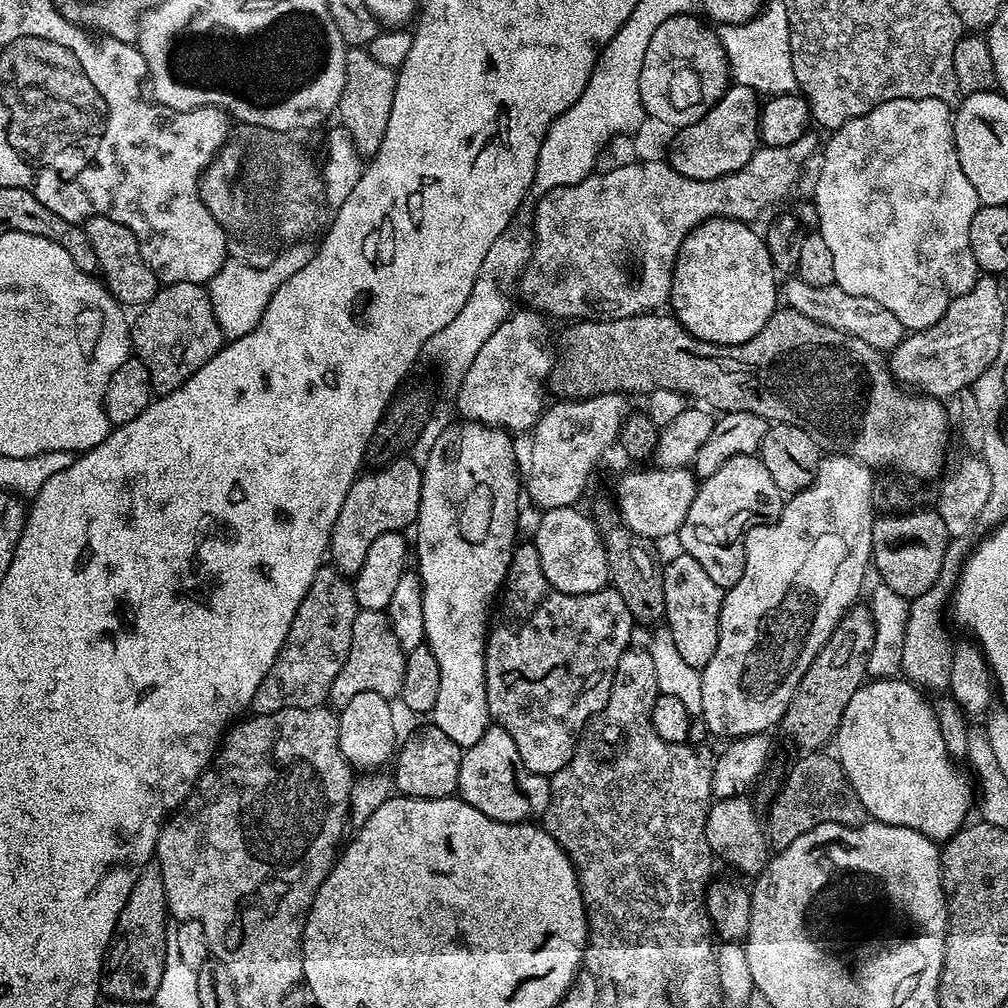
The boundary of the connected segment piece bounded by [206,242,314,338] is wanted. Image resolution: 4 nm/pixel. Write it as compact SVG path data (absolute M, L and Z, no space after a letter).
M308 242L287 245L286 250L280 252L278 258L274 258L274 262L270 262L270 266L265 268L246 266L233 259L225 262L222 270L218 270L218 274L214 274L214 278L206 285L214 318L218 318L218 326L224 331L225 337L235 338L240 333L250 334L254 326L258 326L259 316L270 302L272 292L278 290L278 286L286 282L288 276L298 274L299 268L310 262L313 251L313 245L308 245Z

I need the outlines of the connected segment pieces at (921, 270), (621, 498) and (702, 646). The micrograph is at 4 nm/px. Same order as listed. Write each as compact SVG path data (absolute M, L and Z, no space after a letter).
M894 98L890 102L882 102L874 106L874 110L846 122L846 126L835 129L829 135L832 137L829 138L828 145L825 148L823 145L822 148L824 165L816 176L814 203L820 219L818 231L822 238L826 238L826 246L834 258L836 285L846 290L846 294L874 298L874 302L886 306L886 310L890 310L890 314L894 314L894 318L898 318L898 322L902 322L906 330L914 332L934 326L934 322L938 322L938 318L946 314L950 302L966 294L966 290L970 290L978 278L976 259L970 250L970 222L974 222L974 214L982 205L978 194L974 194L974 186L970 186L966 174L962 174L962 162L958 162L958 150L954 142L953 119L953 109L946 102L938 102L938 98Z
M652 466L649 472L628 472L616 484L615 507L620 513L620 521L627 528L634 530L634 534L642 534L647 540L660 542L663 536L675 537L685 521L686 514L689 513L690 505L694 502L699 481L694 472L687 467L683 468L662 468Z
M686 554L679 555L664 564L664 589L666 590L664 620L666 621L668 632L674 638L674 646L678 650L678 655L689 666L694 666L697 670L703 670L710 662L710 658L714 658L714 650L718 650L720 611L722 610L725 589L720 588L718 582L714 582L714 578L710 578L710 574L706 574L706 570L702 570L702 566L697 560L690 558Z

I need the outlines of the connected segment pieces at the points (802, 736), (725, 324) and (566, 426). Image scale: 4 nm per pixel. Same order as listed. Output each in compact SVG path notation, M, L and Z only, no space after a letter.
M857 602L837 622L822 650L818 650L814 662L810 662L806 674L802 674L802 682L798 682L782 721L785 734L800 750L823 749L824 743L827 740L829 743L835 737L846 705L868 676L867 660L870 658L874 638L875 628L869 605Z
M718 216L700 224L678 250L672 271L670 312L702 342L746 342L778 311L778 273L763 235L752 228L755 227L743 220Z
M603 392L597 396L583 398L564 398L560 404L549 403L540 413L540 420L530 433L532 445L528 448L528 472L526 468L526 496L541 510L554 507L579 505L580 495L588 484L588 475L592 467L600 460L600 455L608 447L615 445L620 438L620 428L629 415L629 397L623 392Z

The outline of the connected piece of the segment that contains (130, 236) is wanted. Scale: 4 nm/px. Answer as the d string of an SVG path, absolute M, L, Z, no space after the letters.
M92 216L83 221L82 227L86 238L90 238L90 246L94 246L94 254L98 254L99 275L113 298L121 306L143 306L151 302L162 285L156 279L154 270L150 270L146 258L142 258L140 243L132 231L122 222L114 222L114 218L105 216Z

